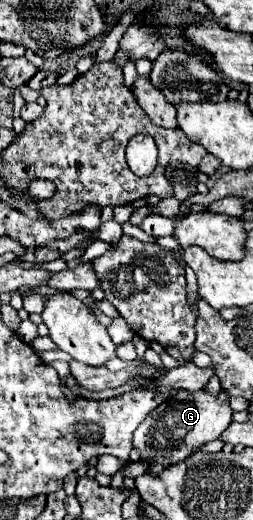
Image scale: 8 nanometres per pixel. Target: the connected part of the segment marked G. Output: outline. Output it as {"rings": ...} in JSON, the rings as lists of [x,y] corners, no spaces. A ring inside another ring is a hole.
{"rings":[[[198,390],[194,394],[180,392],[176,396],[170,396],[168,402],[160,404],[156,410],[148,414],[148,418],[136,428],[132,436],[132,446],[140,450],[142,458],[150,462],[150,468],[146,474],[160,476],[164,468],[170,468],[172,464],[186,460],[194,452],[198,452],[204,444],[216,440],[232,422],[232,408],[228,404],[228,396],[222,392],[220,396],[212,396],[206,390]]]}

